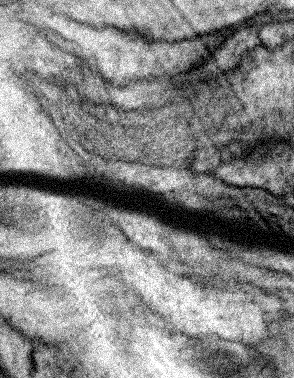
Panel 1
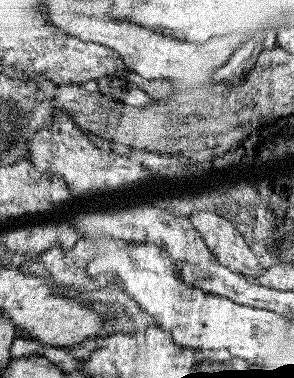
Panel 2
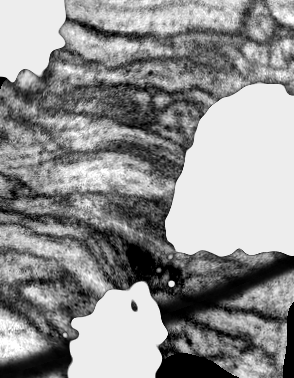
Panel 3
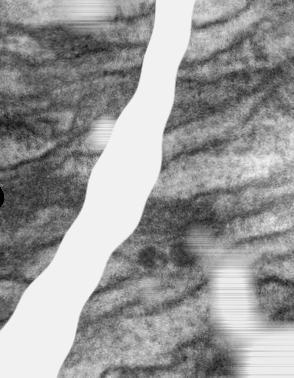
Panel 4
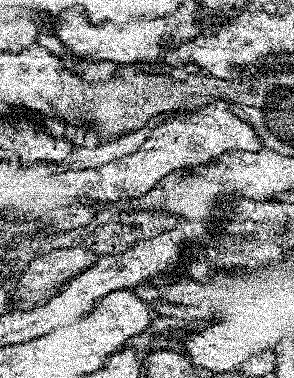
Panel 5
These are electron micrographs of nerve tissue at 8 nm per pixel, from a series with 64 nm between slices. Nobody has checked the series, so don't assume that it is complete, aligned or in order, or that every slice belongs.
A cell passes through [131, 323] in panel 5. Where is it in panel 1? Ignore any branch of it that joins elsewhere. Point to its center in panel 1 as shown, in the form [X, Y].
[237, 312]

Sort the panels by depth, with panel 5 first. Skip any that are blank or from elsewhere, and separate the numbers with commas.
5, 2, 1, 4, 3

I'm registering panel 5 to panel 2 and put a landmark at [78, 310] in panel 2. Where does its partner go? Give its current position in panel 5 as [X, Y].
[215, 339]

